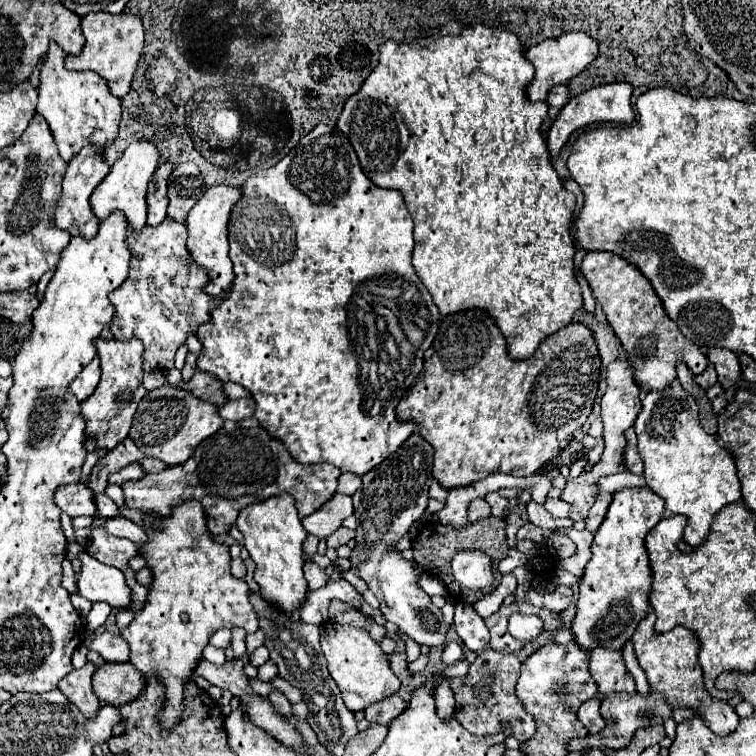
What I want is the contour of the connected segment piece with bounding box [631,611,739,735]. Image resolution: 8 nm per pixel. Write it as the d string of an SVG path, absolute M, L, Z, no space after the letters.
M651 611L641 625L637 627L637 633L633 635L633 649L635 649L635 657L639 661L639 667L645 671L647 681L651 691L657 691L665 697L665 701L669 703L671 709L679 709L679 707L687 707L693 709L695 715L699 715L705 725L717 733L717 735L729 735L735 731L739 717L735 715L733 707L729 707L725 701L713 699L707 689L703 689L703 671L701 665L697 661L697 653L699 653L699 641L695 637L695 633L691 633L685 627L675 627L669 633L657 635L653 631L655 625L655 613Z

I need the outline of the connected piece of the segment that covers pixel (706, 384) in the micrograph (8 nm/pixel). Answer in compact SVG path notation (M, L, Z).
M707 365L707 369L705 369L701 375L695 375L695 381L697 381L703 389L709 389L711 385L717 383L717 371L713 369L713 365Z

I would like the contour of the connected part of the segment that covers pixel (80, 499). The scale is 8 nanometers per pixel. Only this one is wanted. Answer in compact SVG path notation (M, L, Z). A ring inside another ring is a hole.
M73 483L63 485L55 493L55 503L61 507L63 513L69 517L89 515L97 517L97 505L95 505L95 493L85 483Z

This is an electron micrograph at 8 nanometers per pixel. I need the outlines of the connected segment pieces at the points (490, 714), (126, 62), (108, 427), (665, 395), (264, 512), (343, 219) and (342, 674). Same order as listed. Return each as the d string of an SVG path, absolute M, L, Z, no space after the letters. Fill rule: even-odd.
M483 649L481 653L477 653L477 659L471 663L465 677L451 679L451 689L455 693L455 717L469 733L473 733L473 735L495 735L495 733L501 733L501 729L505 729L505 725L507 725L511 729L511 735L521 743L525 743L525 741L529 741L529 737L533 737L533 733L535 733L533 717L529 717L529 713L525 713L523 705L515 697L515 685L517 685L517 677L519 677L519 663L521 661L513 653Z
M99 11L99 13L85 15L81 19L81 27L83 27L87 43L81 55L65 57L65 67L73 71L95 71L99 77L107 79L109 91L117 99L123 99L131 89L131 81L137 71L137 63L139 63L141 49L143 49L145 29L143 29L141 19L135 15L127 15L127 13L111 15L111 13Z
M95 339L95 349L97 349L97 357L101 361L101 381L95 389L95 393L91 397L87 397L85 401L81 401L81 417L87 423L87 439L95 439L97 449L101 451L111 451L117 443L121 443L129 429L131 429L131 419L133 413L139 405L139 401L143 399L143 395L147 393L145 387L141 385L141 353L143 353L143 345L141 341L103 341L103 339Z
M673 381L669 389L647 393L641 405L643 407L633 427L647 485L665 501L669 513L687 517L683 541L691 547L699 547L705 541L717 511L741 499L733 455L729 455L715 437L709 437L701 429L697 403L681 383Z
M271 497L257 505L249 505L239 513L237 529L245 537L245 549L255 561L255 581L261 587L265 599L281 613L293 613L299 609L309 593L303 577L303 541L307 533L301 525L293 497Z
M319 123L311 133L307 133L299 141L299 145L293 147L277 165L249 177L241 185L241 193L241 199L231 211L233 219L229 217L229 257L233 261L235 281L221 305L211 311L211 321L201 325L197 331L197 339L203 345L203 351L197 359L197 367L223 383L233 381L243 385L255 399L255 419L273 439L281 441L289 449L293 459L301 463L331 463L341 471L367 473L381 461L385 461L391 453L395 453L415 431L417 425L413 425L411 421L397 421L395 407L421 373L423 353L431 347L439 329L439 311L411 267L411 251L415 245L413 219L405 209L401 193L391 189L377 189L377 185L373 185L361 171L357 155L349 145L347 137L339 129L327 127L323 123ZM393 321L399 323L401 331L389 329Z
M327 621L321 625L321 647L329 665L329 673L337 683L349 711L365 711L369 705L399 691L401 683L391 671L387 655L383 653L381 645L367 637L367 633L361 633L351 625L337 625L333 621Z

